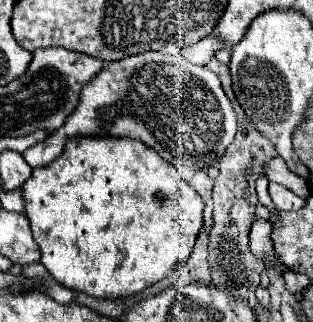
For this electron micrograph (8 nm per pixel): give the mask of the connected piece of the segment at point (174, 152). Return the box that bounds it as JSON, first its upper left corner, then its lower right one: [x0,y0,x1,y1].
[23,52,237,178]

